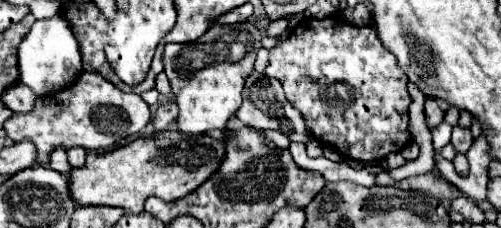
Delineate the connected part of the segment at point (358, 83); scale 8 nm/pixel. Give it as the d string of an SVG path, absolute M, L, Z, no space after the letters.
M341 18L325 20L303 20L291 34L275 48L269 50L269 64L265 74L277 78L283 84L287 100L295 104L305 116L305 124L313 138L321 144L329 144L341 156L359 160L363 164L381 162L387 154L399 152L411 142L409 134L409 104L411 96L407 92L407 76L395 66L395 56L379 44L375 30L371 26L353 26Z

